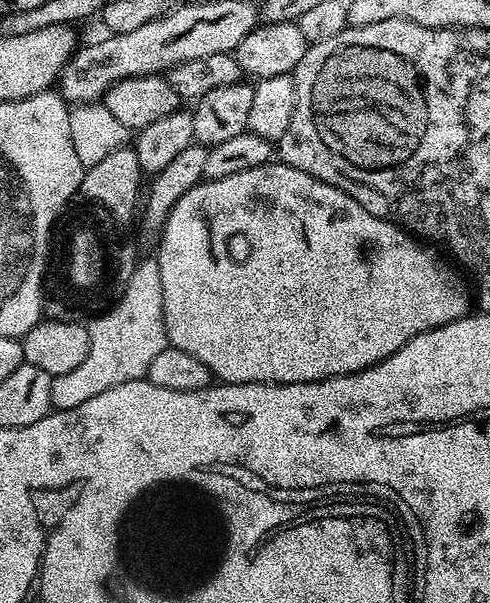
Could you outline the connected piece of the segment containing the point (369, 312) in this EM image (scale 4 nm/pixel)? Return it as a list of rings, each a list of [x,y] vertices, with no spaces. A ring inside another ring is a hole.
[[[273,161],[266,165],[258,165],[258,169],[245,169],[242,173],[230,173],[226,177],[204,179],[194,184],[188,192],[182,194],[177,204],[170,209],[169,219],[165,223],[165,229],[161,234],[158,246],[160,272],[162,273],[164,328],[168,334],[169,344],[182,349],[182,353],[190,353],[190,357],[198,357],[198,361],[202,361],[202,365],[206,365],[220,383],[313,383],[314,381],[322,381],[323,379],[333,379],[339,375],[358,373],[362,369],[372,367],[375,363],[380,363],[386,357],[398,353],[398,349],[402,349],[402,345],[406,345],[406,341],[418,337],[418,333],[429,331],[430,329],[438,329],[442,325],[450,325],[450,321],[458,321],[469,314],[468,299],[470,303],[470,291],[464,288],[464,283],[460,280],[461,272],[447,258],[444,258],[445,260],[439,259],[431,250],[435,251],[431,246],[421,242],[419,238],[413,237],[404,228],[396,226],[395,223],[387,223],[384,219],[374,217],[374,213],[370,213],[361,203],[354,201],[354,197],[347,195],[341,187],[326,185],[326,181],[318,181],[318,177],[314,177],[310,173],[302,173],[302,169],[294,169],[283,161]]]

